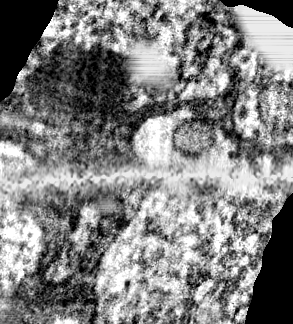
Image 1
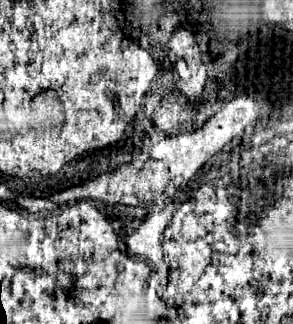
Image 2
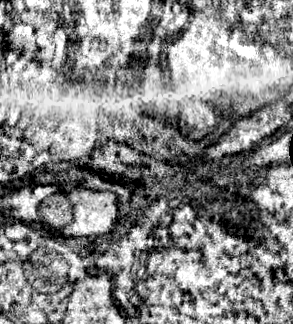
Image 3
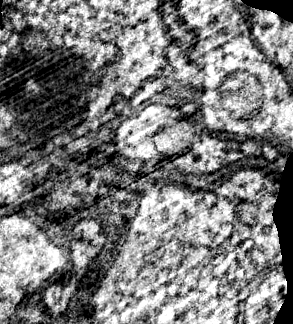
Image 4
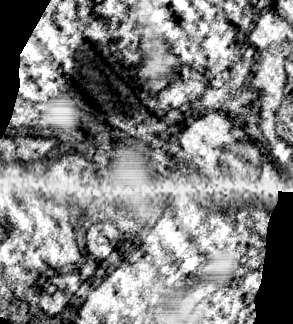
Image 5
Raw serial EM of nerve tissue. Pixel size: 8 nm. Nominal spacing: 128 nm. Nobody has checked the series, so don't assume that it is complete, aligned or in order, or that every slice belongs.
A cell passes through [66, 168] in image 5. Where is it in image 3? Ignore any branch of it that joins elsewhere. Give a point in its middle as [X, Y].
[194, 121]

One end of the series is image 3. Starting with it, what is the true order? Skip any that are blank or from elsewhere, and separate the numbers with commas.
3, 5, 4, 1, 2

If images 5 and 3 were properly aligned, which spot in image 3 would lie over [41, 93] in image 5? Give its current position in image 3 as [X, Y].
[281, 173]

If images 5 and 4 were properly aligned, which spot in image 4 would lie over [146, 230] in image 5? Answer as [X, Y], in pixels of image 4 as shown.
[133, 221]

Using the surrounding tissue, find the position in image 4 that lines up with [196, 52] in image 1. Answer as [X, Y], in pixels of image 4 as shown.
[157, 53]

